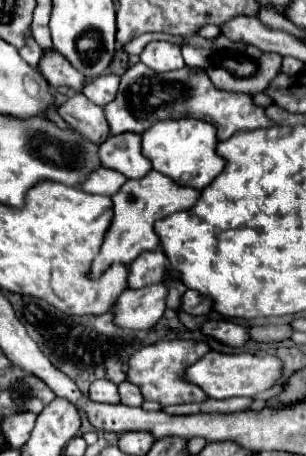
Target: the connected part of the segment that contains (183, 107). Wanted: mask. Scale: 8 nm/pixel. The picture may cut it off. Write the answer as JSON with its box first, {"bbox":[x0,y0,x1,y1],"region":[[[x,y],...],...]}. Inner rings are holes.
{"bbox":[104,63,274,141],"region":[[[144,63],[130,65],[122,75],[116,99],[104,107],[104,113],[110,125],[110,135],[120,135],[120,133],[140,135],[156,121],[182,119],[182,117],[196,117],[216,125],[218,141],[226,141],[240,129],[248,131],[274,125],[266,117],[264,107],[254,105],[250,95],[222,91],[210,81],[204,69],[192,69],[188,65],[168,73],[152,71],[150,67],[144,67]]]}

